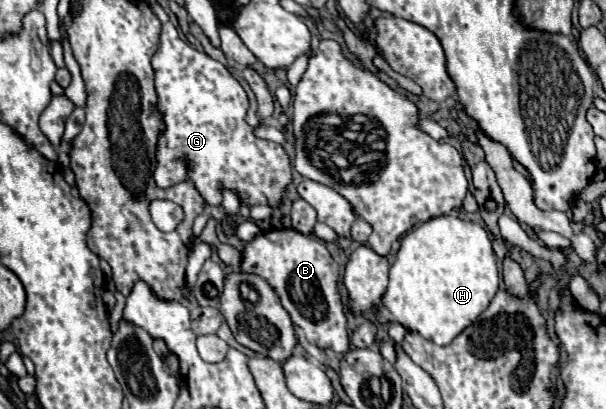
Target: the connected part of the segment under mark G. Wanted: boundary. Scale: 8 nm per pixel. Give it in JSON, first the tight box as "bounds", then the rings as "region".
{"bounds":[152,23,292,209],"region":[[[164,23],[160,47],[152,57],[158,103],[164,131],[158,137],[154,181],[166,189],[180,181],[192,181],[208,205],[222,205],[222,191],[234,191],[248,207],[268,205],[276,209],[292,181],[290,159],[282,145],[254,135],[246,123],[248,97],[230,71],[180,39],[172,23]]]}

